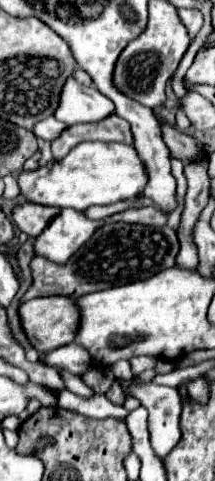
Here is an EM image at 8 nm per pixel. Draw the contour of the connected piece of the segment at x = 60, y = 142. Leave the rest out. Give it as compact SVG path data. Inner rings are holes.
M116 113L108 115L98 123L76 123L68 125L58 139L52 141L52 153L56 159L62 159L70 147L80 141L118 141L124 145L132 145L134 137L130 131L130 123Z

